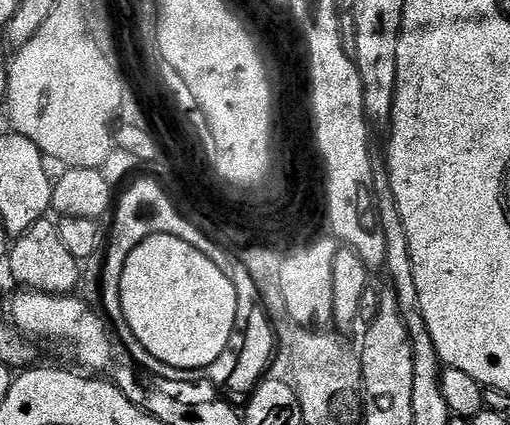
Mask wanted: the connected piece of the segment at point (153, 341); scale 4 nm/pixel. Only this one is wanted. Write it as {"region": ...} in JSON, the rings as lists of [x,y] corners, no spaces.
{"region":[[[170,234],[145,238],[128,256],[120,280],[124,316],[149,354],[175,368],[210,369],[235,335],[237,290],[203,248]]]}

